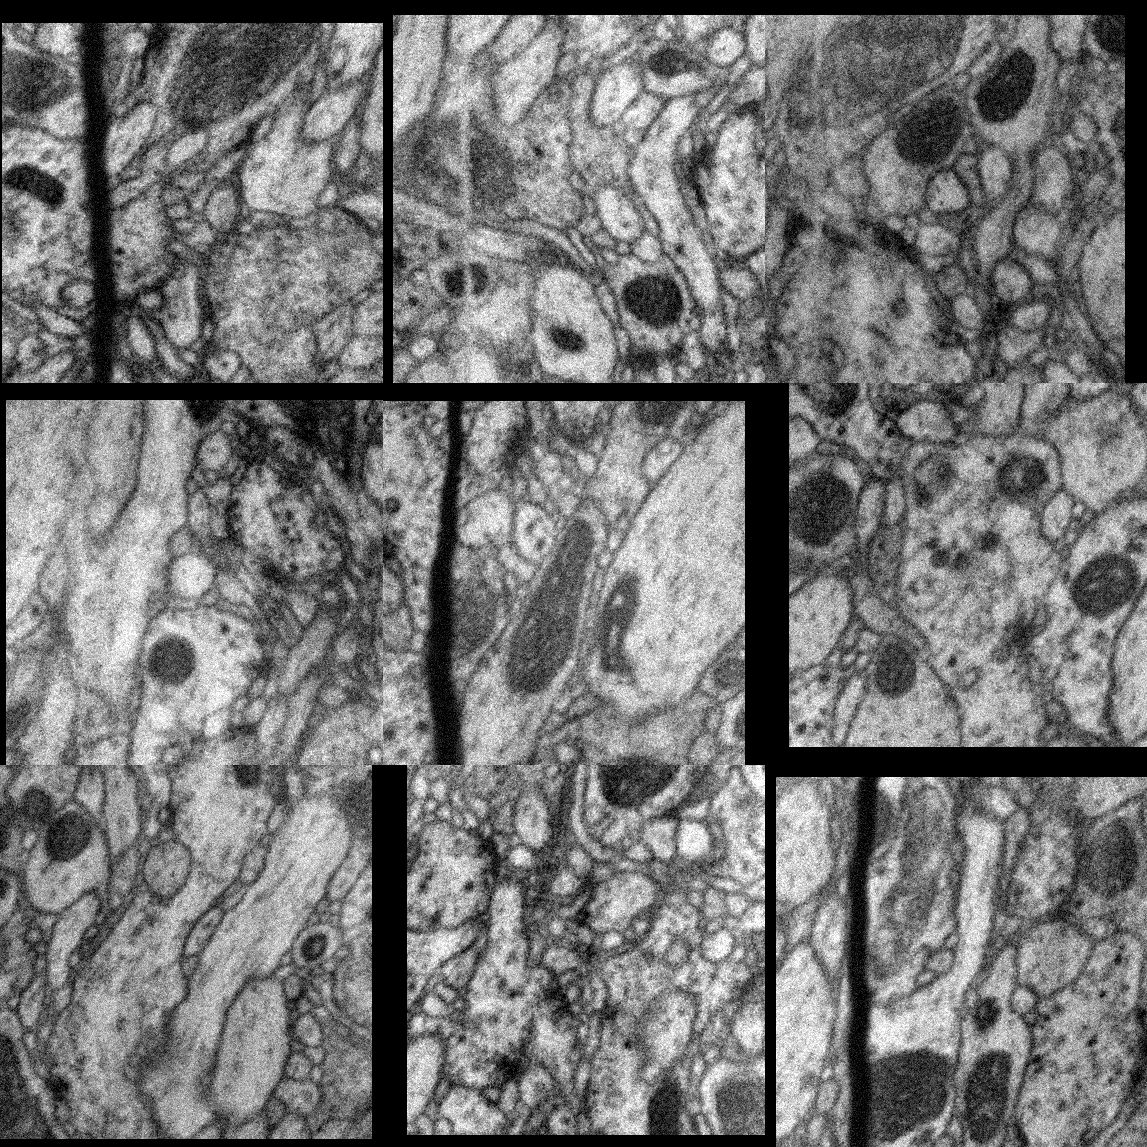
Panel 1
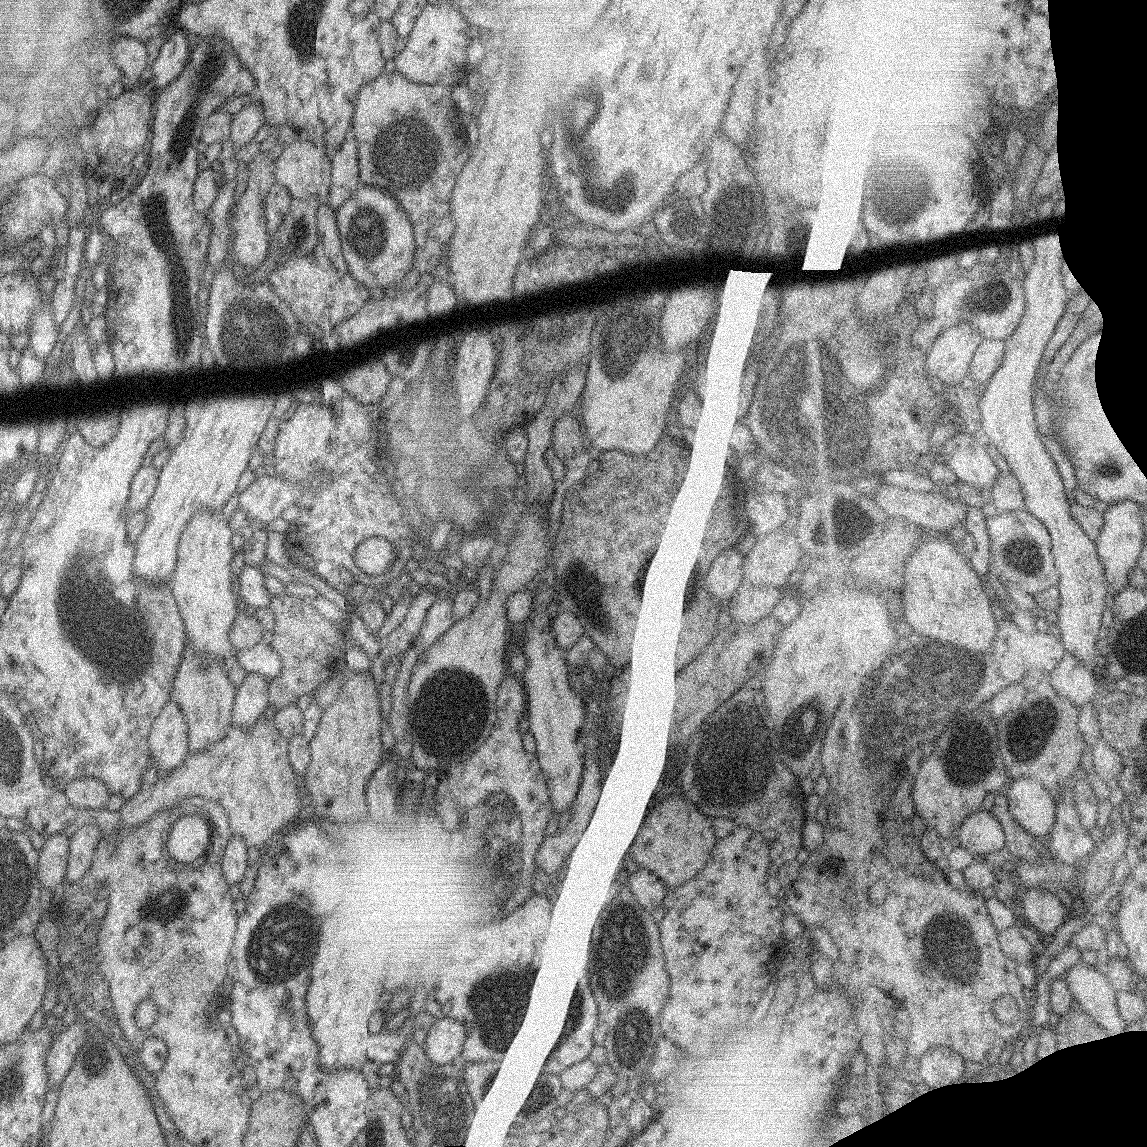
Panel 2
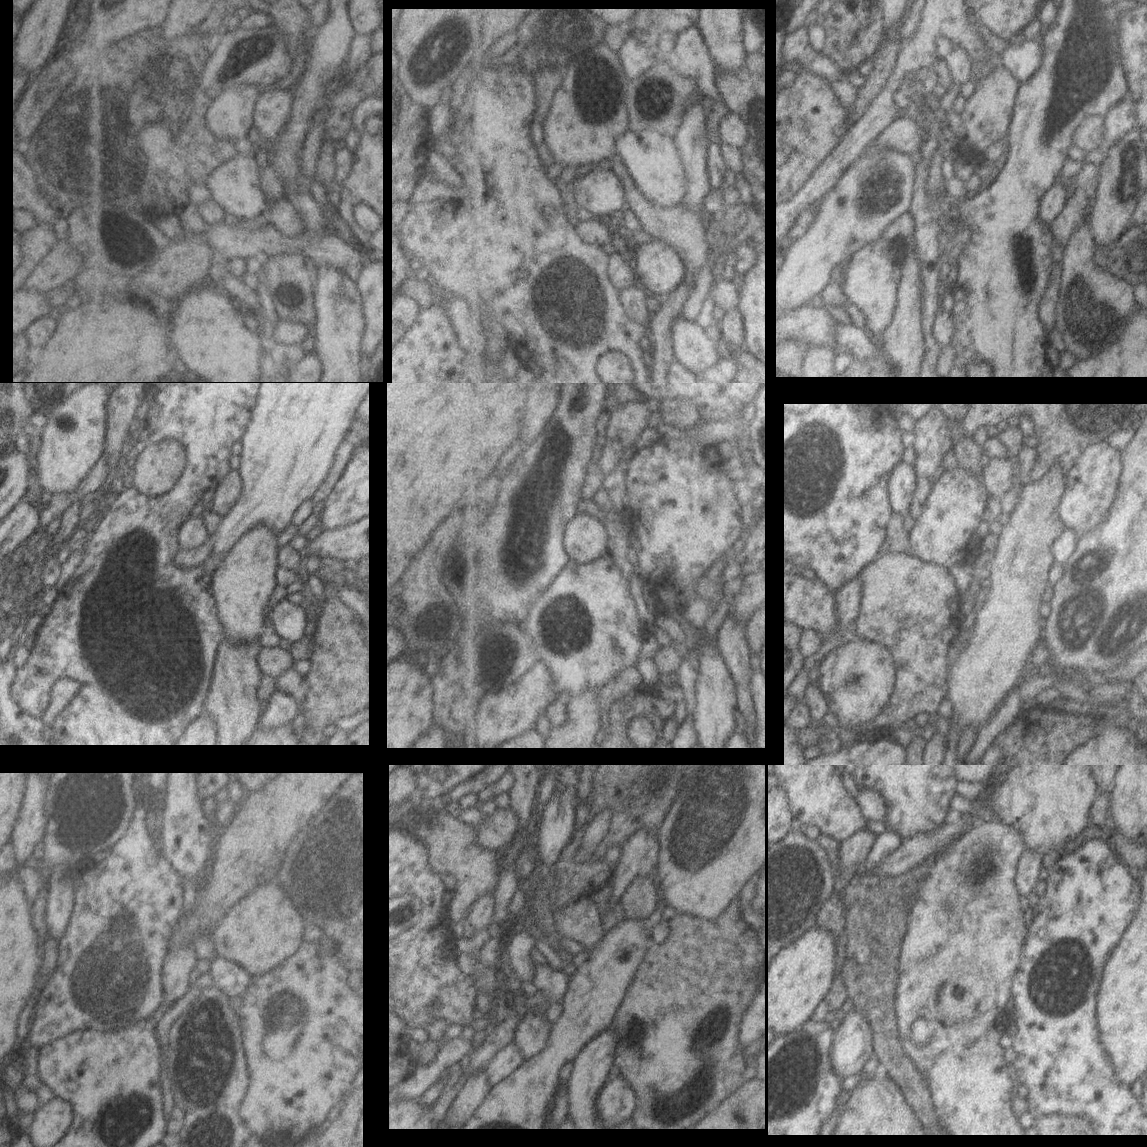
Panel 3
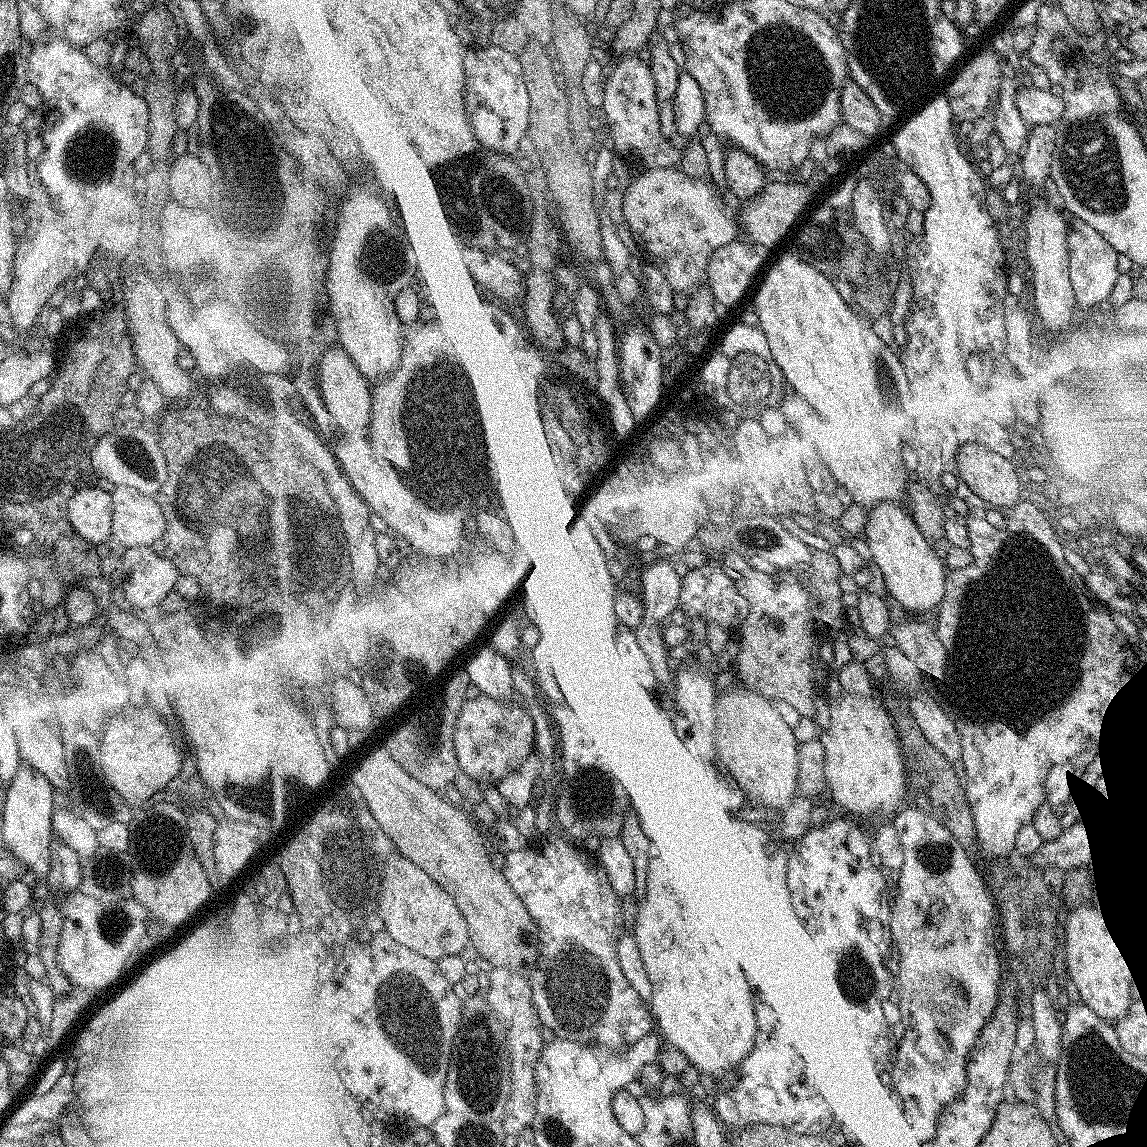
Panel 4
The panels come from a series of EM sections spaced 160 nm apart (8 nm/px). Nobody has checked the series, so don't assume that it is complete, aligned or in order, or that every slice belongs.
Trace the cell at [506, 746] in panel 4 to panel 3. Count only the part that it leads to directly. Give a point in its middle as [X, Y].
[617, 1102]

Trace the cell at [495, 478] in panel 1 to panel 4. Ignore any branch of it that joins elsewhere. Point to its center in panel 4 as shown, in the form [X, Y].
[664, 70]

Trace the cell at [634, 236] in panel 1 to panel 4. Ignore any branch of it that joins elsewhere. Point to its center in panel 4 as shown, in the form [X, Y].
[145, 578]

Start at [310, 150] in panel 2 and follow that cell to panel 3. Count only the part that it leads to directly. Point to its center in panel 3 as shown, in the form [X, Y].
[811, 604]

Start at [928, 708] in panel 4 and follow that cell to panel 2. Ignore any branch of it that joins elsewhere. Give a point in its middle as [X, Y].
[169, 743]

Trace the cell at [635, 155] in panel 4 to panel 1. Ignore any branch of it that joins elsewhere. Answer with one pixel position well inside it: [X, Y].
[486, 522]

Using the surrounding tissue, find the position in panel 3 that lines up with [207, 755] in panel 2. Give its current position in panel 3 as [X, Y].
[1008, 787]

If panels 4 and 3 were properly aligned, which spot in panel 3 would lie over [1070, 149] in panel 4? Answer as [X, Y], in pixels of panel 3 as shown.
[901, 170]

